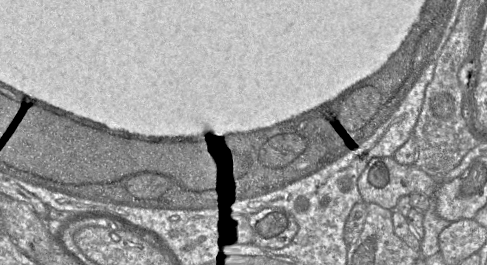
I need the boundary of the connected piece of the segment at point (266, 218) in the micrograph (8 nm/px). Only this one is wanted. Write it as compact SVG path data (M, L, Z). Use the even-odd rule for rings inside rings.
M263 209L251 213L251 241L267 248L283 248L295 237L298 225L283 209Z

